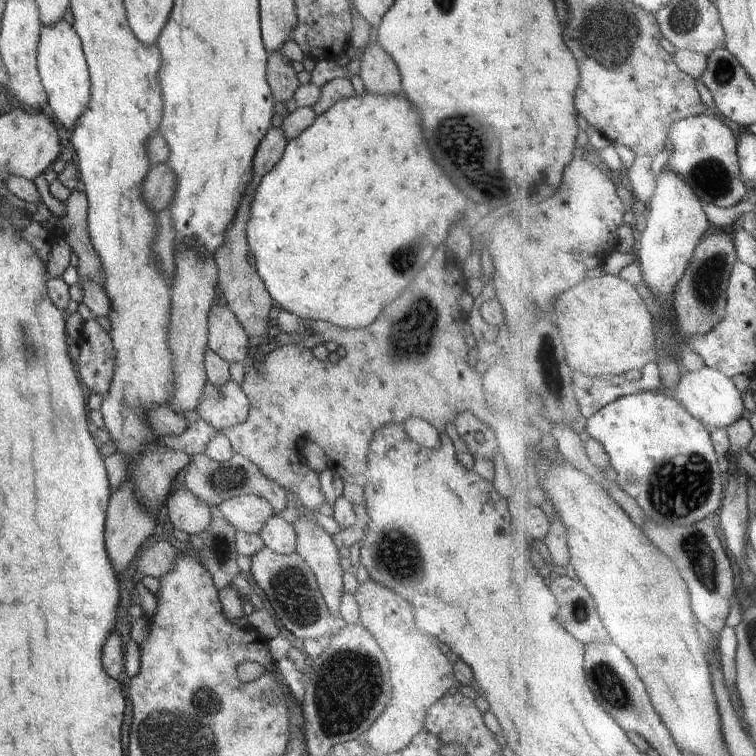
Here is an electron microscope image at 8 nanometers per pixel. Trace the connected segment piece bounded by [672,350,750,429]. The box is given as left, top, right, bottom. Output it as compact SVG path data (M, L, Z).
M686 350L682 354L682 363L686 372L680 377L679 384L672 394L694 418L707 425L709 429L731 426L744 418L749 409L749 396L734 384L731 376L708 366L704 358L695 351Z

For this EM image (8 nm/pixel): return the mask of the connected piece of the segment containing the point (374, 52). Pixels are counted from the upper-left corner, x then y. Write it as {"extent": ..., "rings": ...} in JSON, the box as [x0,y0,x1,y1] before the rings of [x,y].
{"extent":[358,42,405,96],"rings":[[[378,42],[367,44],[364,48],[358,74],[365,89],[372,94],[405,96],[398,67]]]}

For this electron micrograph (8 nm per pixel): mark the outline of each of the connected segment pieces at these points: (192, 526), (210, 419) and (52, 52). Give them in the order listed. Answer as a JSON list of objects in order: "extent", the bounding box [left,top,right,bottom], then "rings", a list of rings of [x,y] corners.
[{"extent":[165,489,210,535],"rings":[[[188,489],[174,491],[165,503],[170,522],[178,530],[199,535],[210,526],[210,505],[198,500]]]},{"extent":[196,379,250,430],"rings":[[[230,379],[222,386],[207,381],[196,411],[204,422],[224,430],[242,424],[249,415],[250,402],[240,385]]]},{"extent":[37,18,92,131],"rings":[[[62,18],[56,24],[41,26],[37,48],[37,68],[48,104],[54,112],[53,120],[60,126],[64,126],[66,130],[72,131],[76,126],[76,120],[82,116],[82,112],[88,106],[92,84],[82,42],[73,24],[68,24],[68,20]]]}]

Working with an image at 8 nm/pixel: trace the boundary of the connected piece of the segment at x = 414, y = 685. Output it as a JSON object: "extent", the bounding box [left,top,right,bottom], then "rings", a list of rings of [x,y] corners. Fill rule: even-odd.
{"extent":[353,579,456,755],"rings":[[[372,579],[360,584],[353,595],[360,611],[360,623],[384,652],[392,680],[392,698],[362,740],[376,755],[394,754],[420,733],[428,709],[456,684],[453,663],[440,651],[439,640],[416,628],[412,606],[402,596]]]}

